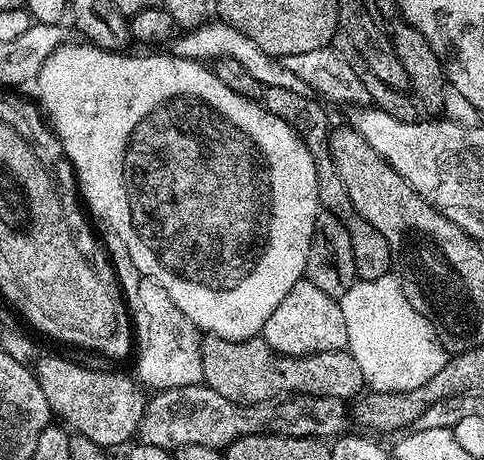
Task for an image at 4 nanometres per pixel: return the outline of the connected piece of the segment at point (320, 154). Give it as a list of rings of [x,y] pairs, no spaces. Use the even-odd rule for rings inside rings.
[[[267,87],[264,91],[262,104],[271,113],[278,115],[278,119],[282,119],[306,143],[316,164],[321,206],[337,219],[343,221],[345,227],[350,231],[350,243],[354,247],[354,267],[357,278],[362,281],[373,281],[379,277],[389,276],[390,270],[393,268],[390,247],[386,243],[386,239],[382,239],[379,231],[370,223],[363,221],[360,214],[353,209],[350,195],[334,167],[334,159],[328,150],[330,124],[328,125],[328,117],[324,114],[323,107],[325,108],[325,106],[315,100],[308,101],[309,99],[307,92],[297,95],[295,91],[289,91],[286,87]],[[315,103],[321,106],[315,105]]]

